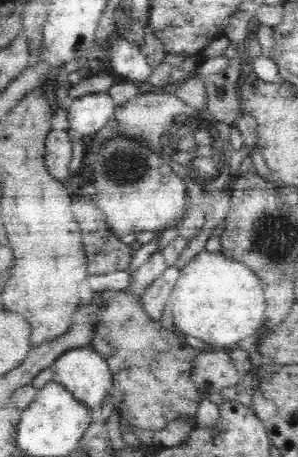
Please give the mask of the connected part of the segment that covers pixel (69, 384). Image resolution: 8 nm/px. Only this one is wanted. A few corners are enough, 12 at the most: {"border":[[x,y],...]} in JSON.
{"border":[[90,345],[59,355],[61,383],[90,410],[102,407],[112,373]]}

